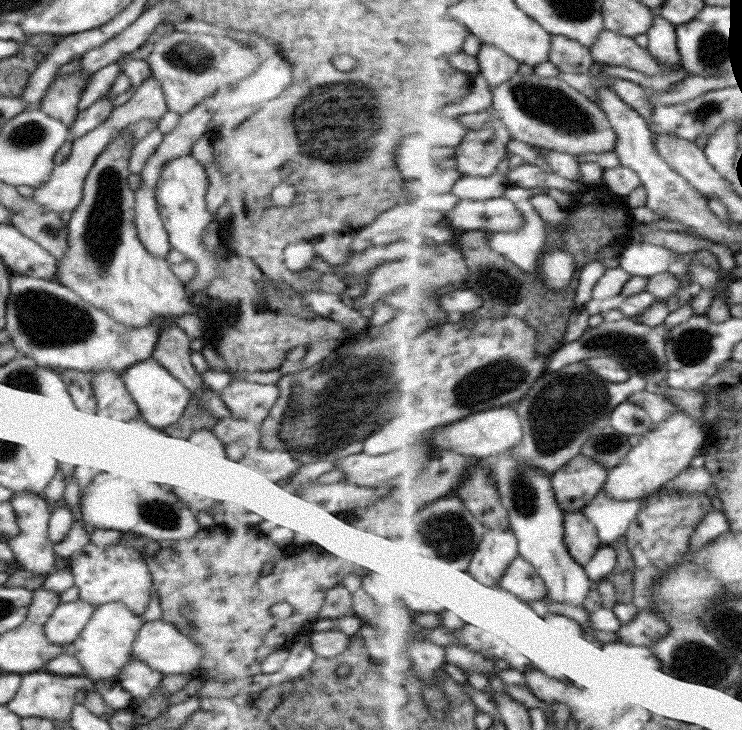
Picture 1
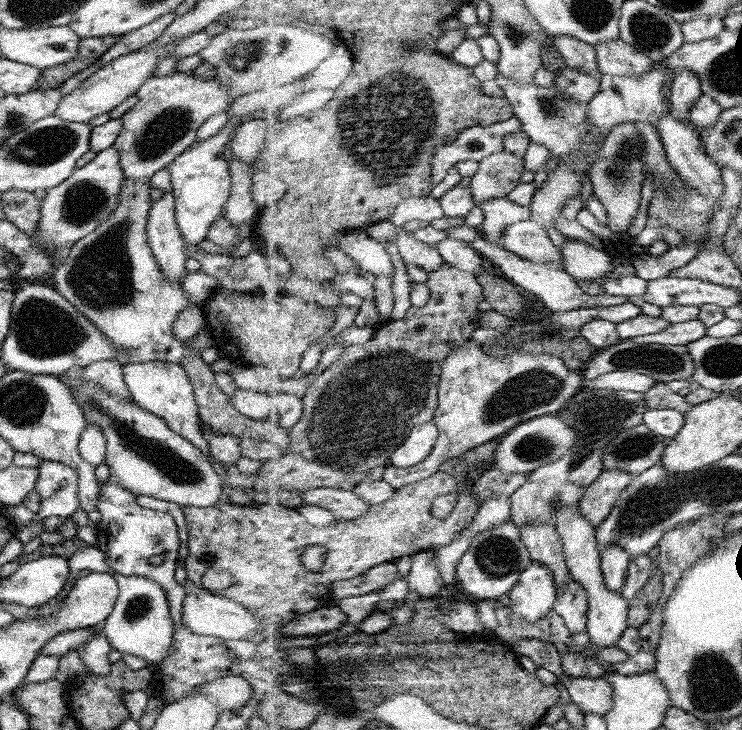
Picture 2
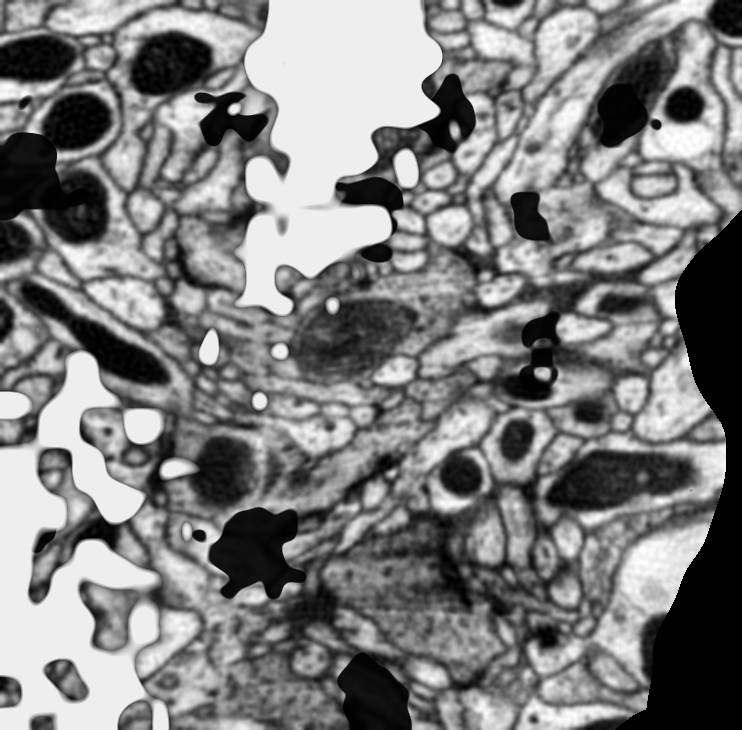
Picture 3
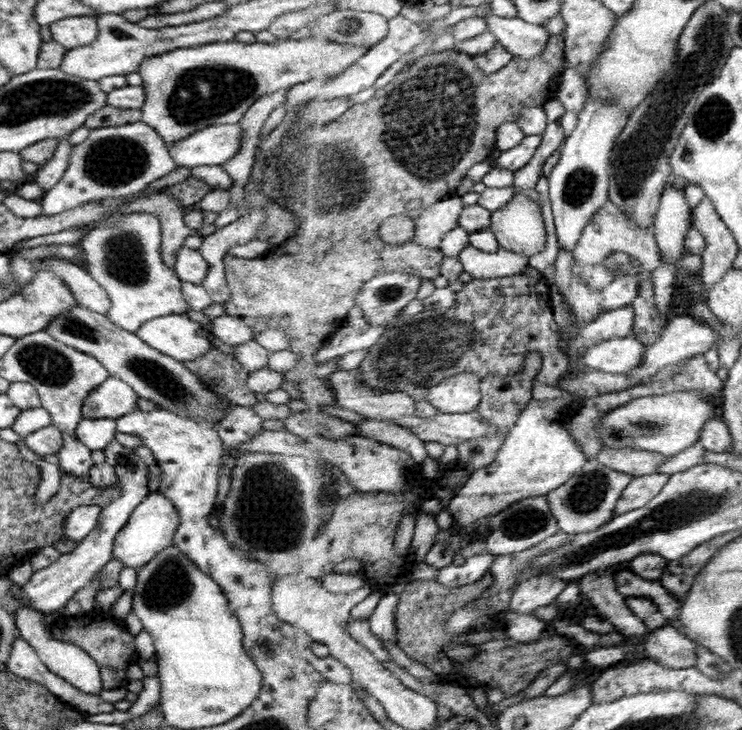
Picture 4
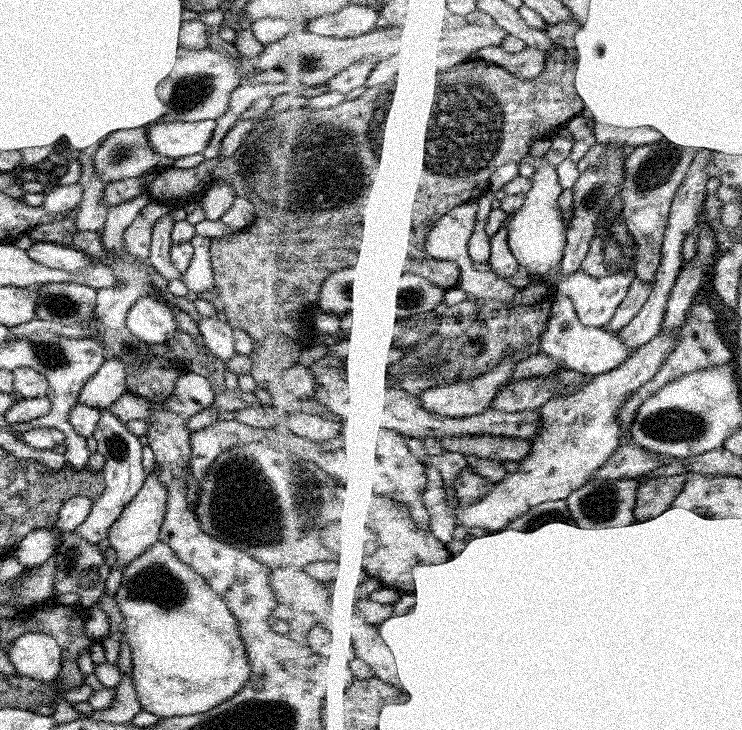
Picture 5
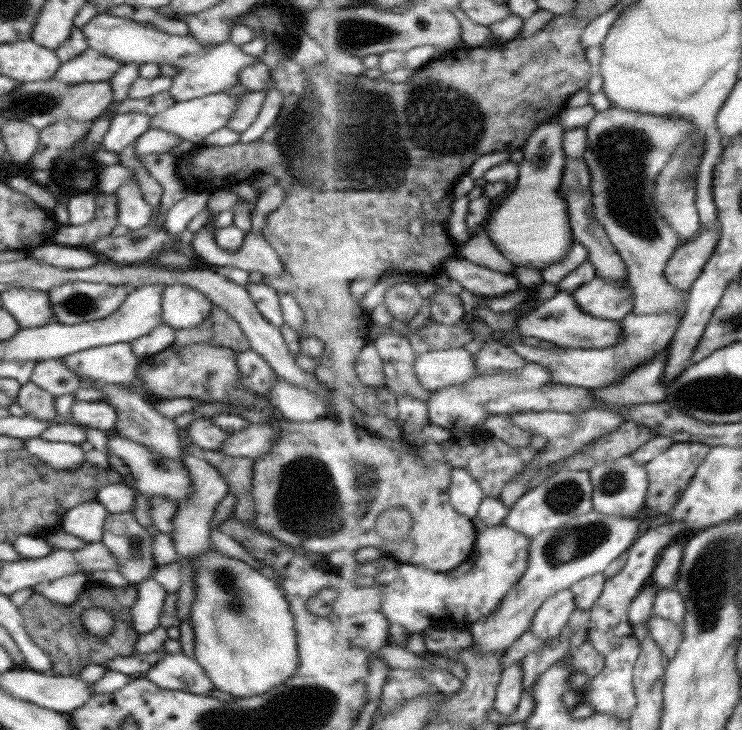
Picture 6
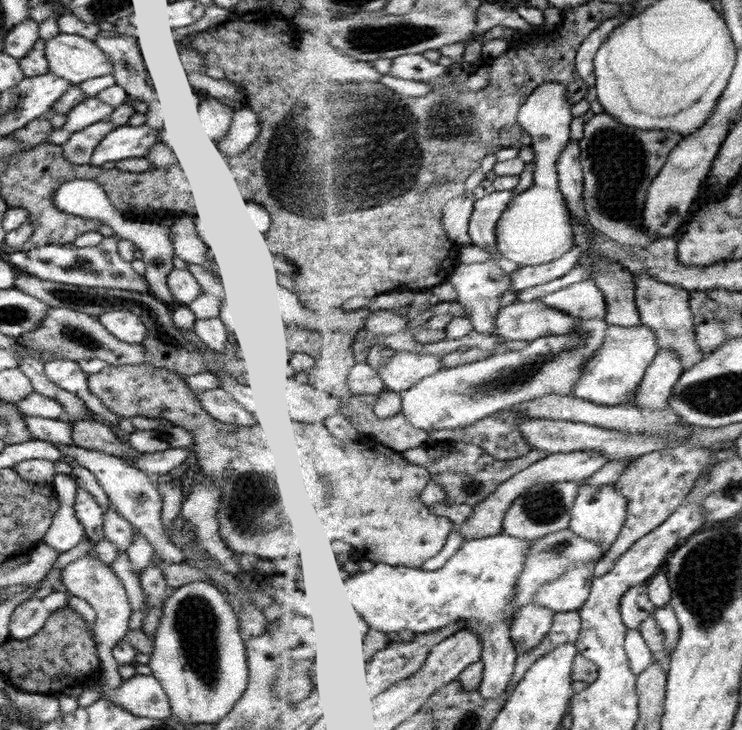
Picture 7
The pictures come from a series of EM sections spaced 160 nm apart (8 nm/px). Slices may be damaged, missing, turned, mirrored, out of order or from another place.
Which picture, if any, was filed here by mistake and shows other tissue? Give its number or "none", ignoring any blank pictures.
none

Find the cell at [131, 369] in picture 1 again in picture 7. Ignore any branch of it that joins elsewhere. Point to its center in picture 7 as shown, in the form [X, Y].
[126, 328]

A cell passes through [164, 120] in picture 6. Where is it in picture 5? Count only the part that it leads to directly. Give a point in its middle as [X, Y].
[174, 140]

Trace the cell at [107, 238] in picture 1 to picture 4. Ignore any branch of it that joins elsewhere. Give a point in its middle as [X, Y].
[125, 260]

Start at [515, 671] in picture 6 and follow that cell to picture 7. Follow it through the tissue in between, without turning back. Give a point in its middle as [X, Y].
[476, 592]

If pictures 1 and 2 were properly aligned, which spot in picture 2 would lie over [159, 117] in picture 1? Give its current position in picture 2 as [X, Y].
[197, 114]

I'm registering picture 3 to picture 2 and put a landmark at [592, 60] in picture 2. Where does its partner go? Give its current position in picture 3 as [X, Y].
[595, 6]

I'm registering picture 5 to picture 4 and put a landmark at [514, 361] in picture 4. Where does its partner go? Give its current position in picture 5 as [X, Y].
[523, 373]

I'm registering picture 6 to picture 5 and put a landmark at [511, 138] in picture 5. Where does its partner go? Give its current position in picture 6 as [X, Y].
[500, 124]

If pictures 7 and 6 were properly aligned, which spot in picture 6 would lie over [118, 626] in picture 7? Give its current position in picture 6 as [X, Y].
[160, 602]

